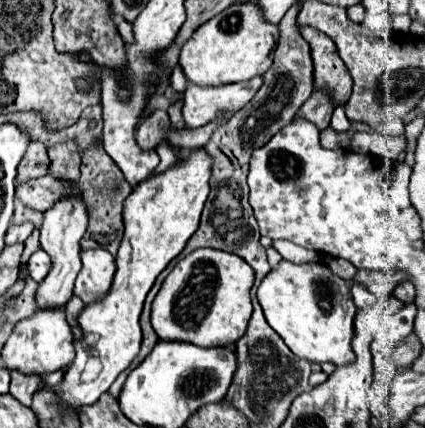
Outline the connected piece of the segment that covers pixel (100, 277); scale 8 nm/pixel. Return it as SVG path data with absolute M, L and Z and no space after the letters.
M83 250L81 254L83 268L75 280L75 296L85 304L93 304L109 292L109 284L115 274L115 258L107 250Z

